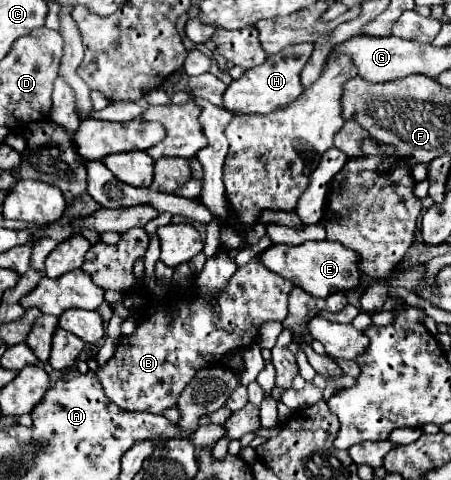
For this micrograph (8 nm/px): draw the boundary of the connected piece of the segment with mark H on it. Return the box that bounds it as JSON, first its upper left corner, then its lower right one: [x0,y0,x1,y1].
[223,43,313,115]

